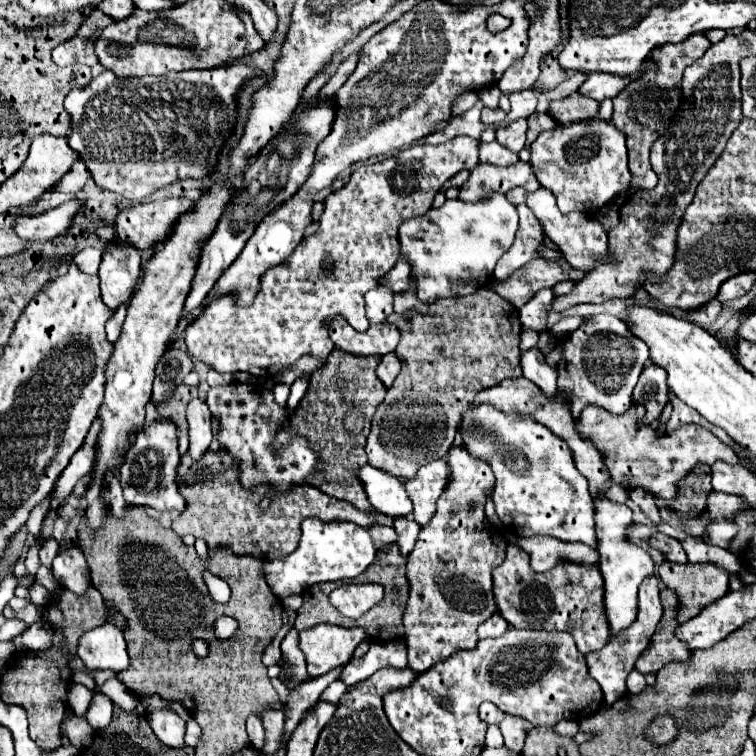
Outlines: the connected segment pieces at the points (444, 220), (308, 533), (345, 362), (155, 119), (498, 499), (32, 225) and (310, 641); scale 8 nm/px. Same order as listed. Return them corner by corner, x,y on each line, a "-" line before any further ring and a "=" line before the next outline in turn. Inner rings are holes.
488,192
486,198
478,202
464,202
464,200
446,200
440,208
430,208
424,216
406,220
400,226
400,244
402,254
408,258
412,266
412,276
418,282
418,298
422,302
434,302
438,298
450,296
468,296
490,282
492,270
498,258
512,246
514,234
518,230
518,214
516,208
506,200
500,192
=
304,520
298,548
284,560
266,560
262,572
272,592
278,598
286,598
306,592
306,588
310,588
312,584
352,580
358,574
362,574
372,564
374,558
376,558
374,542
368,536
366,528
352,522
324,524
320,520
=
332,350
326,366
312,374
310,386
290,418
292,430
306,436
312,444
316,444
314,450
320,452
320,468
324,470
324,474
312,474
308,482
322,492
328,492
328,496
346,500
360,510
372,508
364,492
364,484
358,478
358,470
360,466
368,464
368,458
364,456
364,444
368,438
370,416
382,400
376,400
374,396
370,396
370,392
386,390
382,380
376,376
378,362
378,356
360,358
350,356
342,350
=
230,64
212,70
170,72
166,76
144,76
130,80
116,78
106,70
88,86
74,88
66,96
64,106
72,116
68,144
72,144
72,148
84,158
86,168
98,186
118,192
132,202
140,202
150,192
176,180
206,178
214,172
216,154
232,132
232,124
236,120
236,92
244,84
244,80
254,74
262,72
242,64
-
140,138
150,140
140,144
=
490,406
464,412
460,422
464,446
490,462
496,476
492,502
500,522
516,536
554,536
596,548
594,502
586,478
576,470
568,444
530,416
504,414
=
68,200
62,206
36,216
14,216
14,232
22,240
50,240
64,234
82,208
84,204
80,200
=
330,624
300,632
300,650
306,656
308,674
322,676
336,666
348,664
354,648
368,639
362,628
346,629

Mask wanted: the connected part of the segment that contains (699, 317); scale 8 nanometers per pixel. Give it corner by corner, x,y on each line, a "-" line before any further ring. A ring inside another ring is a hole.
712,300
708,306
700,308
698,312
690,312
690,318
700,326
710,326
720,318
720,312
722,312
722,304
718,300

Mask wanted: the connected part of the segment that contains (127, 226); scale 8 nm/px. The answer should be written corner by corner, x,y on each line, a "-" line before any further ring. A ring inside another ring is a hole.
185,197
166,198
124,208
116,218
118,240
132,242
140,250
148,252
152,244
164,240
178,216
190,208
192,200

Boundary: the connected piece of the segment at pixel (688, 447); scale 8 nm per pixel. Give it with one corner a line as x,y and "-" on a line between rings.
634,402
624,414
612,414
596,404
588,404
574,422
576,432
600,452
610,480
626,490
640,486
654,496
672,500
672,496
676,496
676,484
680,484
680,480
684,480
684,476
688,476
688,472
692,472
692,468
698,464
710,466
716,460
724,460
728,464
738,462
738,456
732,452
732,448
716,438
710,430
698,424
682,424
672,434
658,434
658,430
650,424
642,424
644,414
644,406

